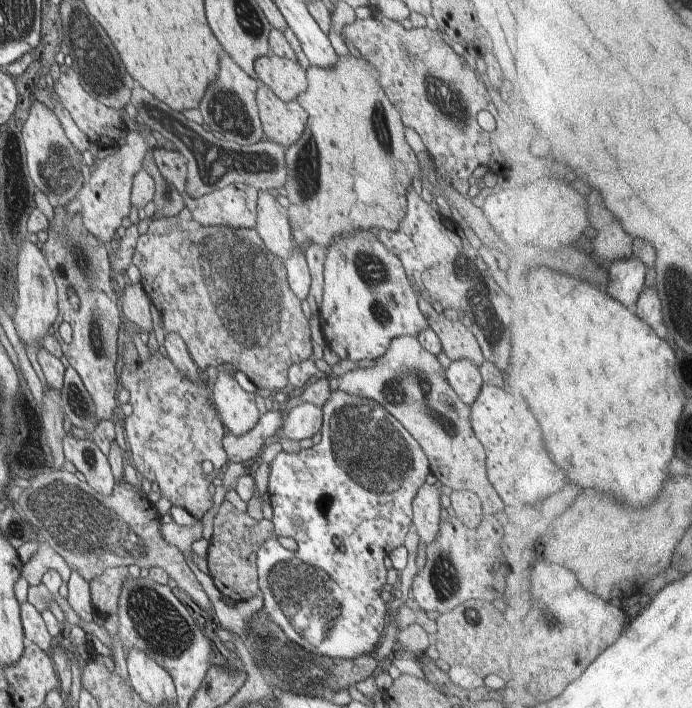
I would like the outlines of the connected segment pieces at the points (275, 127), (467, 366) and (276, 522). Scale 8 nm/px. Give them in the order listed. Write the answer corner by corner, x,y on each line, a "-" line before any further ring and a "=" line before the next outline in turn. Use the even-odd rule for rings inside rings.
264,83
257,88
255,97
264,137
284,147
296,144
306,130
308,118
300,103
280,100
=
464,359
452,361
445,369
445,377
452,392
456,392
462,402
471,405
478,398
485,379
493,372
493,369
479,368
474,362
=
340,389
332,391
328,402
321,407
323,410
323,425
320,429
322,439
318,444
313,444
308,449
302,449
298,453
289,453
281,451
270,463
270,476
268,481
268,494
273,510
273,533
260,546
256,559
256,570
258,576
259,592
263,598
263,609
278,628
290,636
290,642
298,643
298,646
317,654
318,656
327,656
330,658
353,659
360,658
363,654
369,654
378,647
389,622
389,614
386,612
384,600
380,593
388,588
386,583
387,569
384,566
384,556
391,550
396,550
404,544
408,532
413,530
413,500
418,489
426,483
428,474
431,473
429,460
424,454
422,447
417,443
413,436
402,426
398,420
386,411
380,404
373,399
360,397
358,395
346,394
-
288,536
296,540
297,550
288,550
278,545
276,538

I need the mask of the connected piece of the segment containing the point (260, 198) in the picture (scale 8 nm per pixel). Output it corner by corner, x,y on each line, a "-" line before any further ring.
259,191
257,196
256,232
270,252
278,258
287,259
296,246
287,210
267,191

